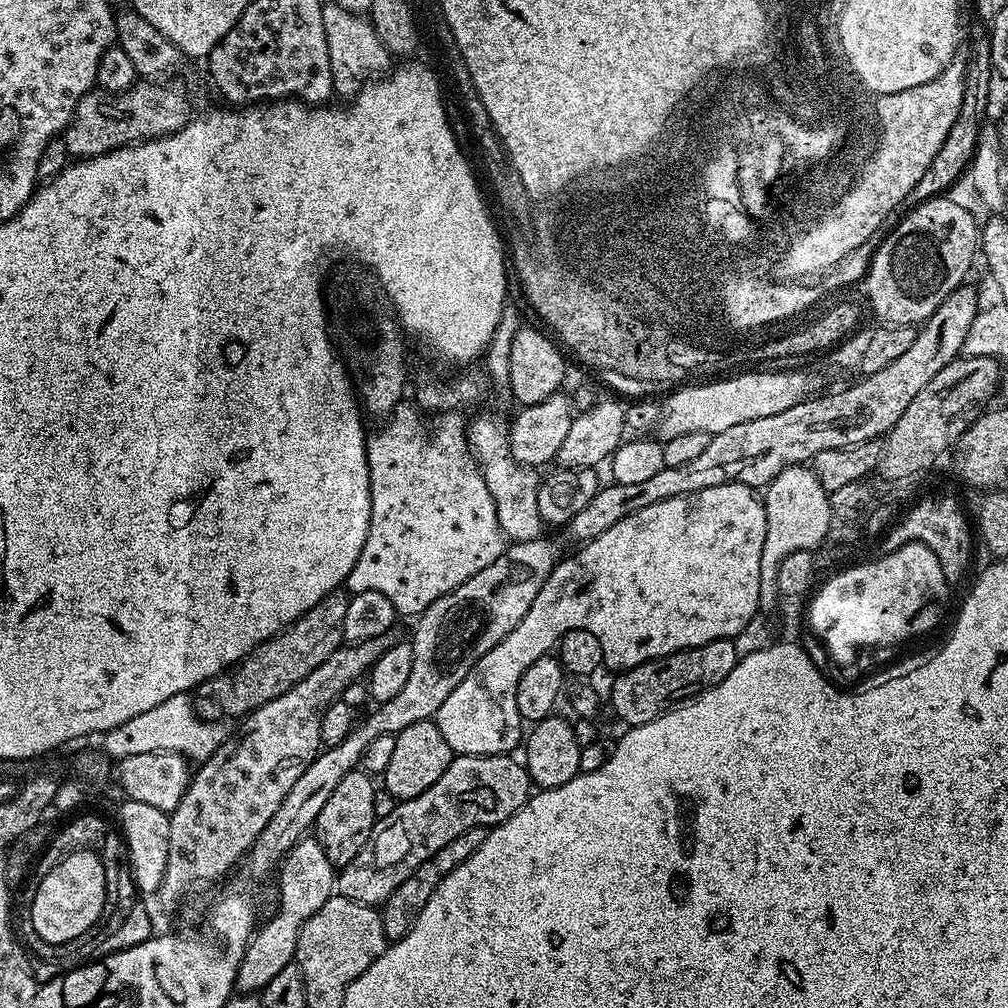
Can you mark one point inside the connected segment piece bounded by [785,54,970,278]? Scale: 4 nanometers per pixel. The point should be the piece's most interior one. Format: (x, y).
(913, 123)

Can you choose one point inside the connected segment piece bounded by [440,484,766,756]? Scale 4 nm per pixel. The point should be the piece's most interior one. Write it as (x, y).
(686, 571)

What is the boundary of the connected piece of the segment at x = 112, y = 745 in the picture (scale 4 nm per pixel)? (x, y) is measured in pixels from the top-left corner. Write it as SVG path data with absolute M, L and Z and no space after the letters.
M181 694L174 698L166 698L166 702L161 702L159 706L153 706L151 710L145 710L135 718L130 718L130 722L122 722L122 726L103 733L105 748L103 751L113 761L126 758L130 754L173 752L189 762L203 762L224 743L226 739L224 727L223 723L202 719L196 713L195 703L187 695Z

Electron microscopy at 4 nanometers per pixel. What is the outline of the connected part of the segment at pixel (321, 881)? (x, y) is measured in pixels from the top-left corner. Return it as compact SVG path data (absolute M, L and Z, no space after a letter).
M307 836L299 841L281 860L278 876L278 908L265 923L253 933L243 960L239 964L235 989L242 994L254 994L264 988L283 966L293 963L297 950L298 934L305 920L319 910L333 895L335 867L326 858L325 851L315 837Z

